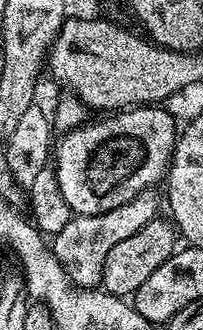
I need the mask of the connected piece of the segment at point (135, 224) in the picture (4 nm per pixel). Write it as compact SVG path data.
M154 190L143 191L133 201L125 205L117 205L117 209L109 209L100 215L75 215L61 233L53 237L53 250L57 261L65 269L72 284L84 289L95 289L102 281L102 269L105 257L113 245L120 244L127 237L132 237L143 227L149 225L160 214L161 199L155 196Z

